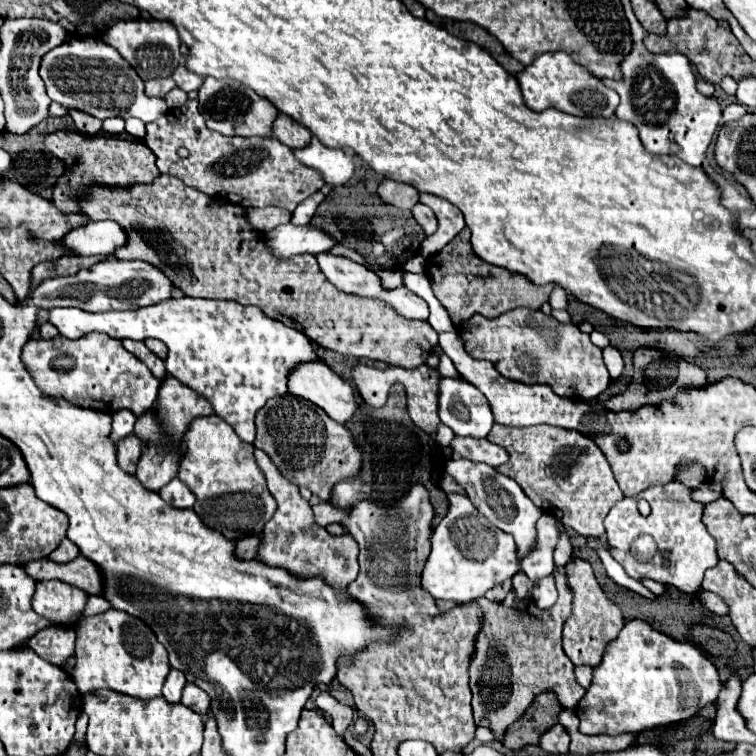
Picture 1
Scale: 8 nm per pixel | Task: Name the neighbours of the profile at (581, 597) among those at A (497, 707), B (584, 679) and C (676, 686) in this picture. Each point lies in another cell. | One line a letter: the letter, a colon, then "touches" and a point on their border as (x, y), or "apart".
A: touches (568, 617)
B: touches (584, 664)
C: touches (607, 644)

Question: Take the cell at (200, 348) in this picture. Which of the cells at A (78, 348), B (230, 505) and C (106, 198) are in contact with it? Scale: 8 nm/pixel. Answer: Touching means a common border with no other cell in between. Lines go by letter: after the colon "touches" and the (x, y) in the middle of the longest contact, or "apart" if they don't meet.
A: touches (88, 333)
B: touches (232, 428)
C: touches (259, 309)

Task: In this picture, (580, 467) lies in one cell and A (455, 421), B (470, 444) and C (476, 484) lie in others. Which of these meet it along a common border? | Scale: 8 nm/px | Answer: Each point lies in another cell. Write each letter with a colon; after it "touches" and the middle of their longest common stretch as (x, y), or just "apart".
A: touches (490, 431)
B: touches (501, 447)
C: touches (521, 489)

